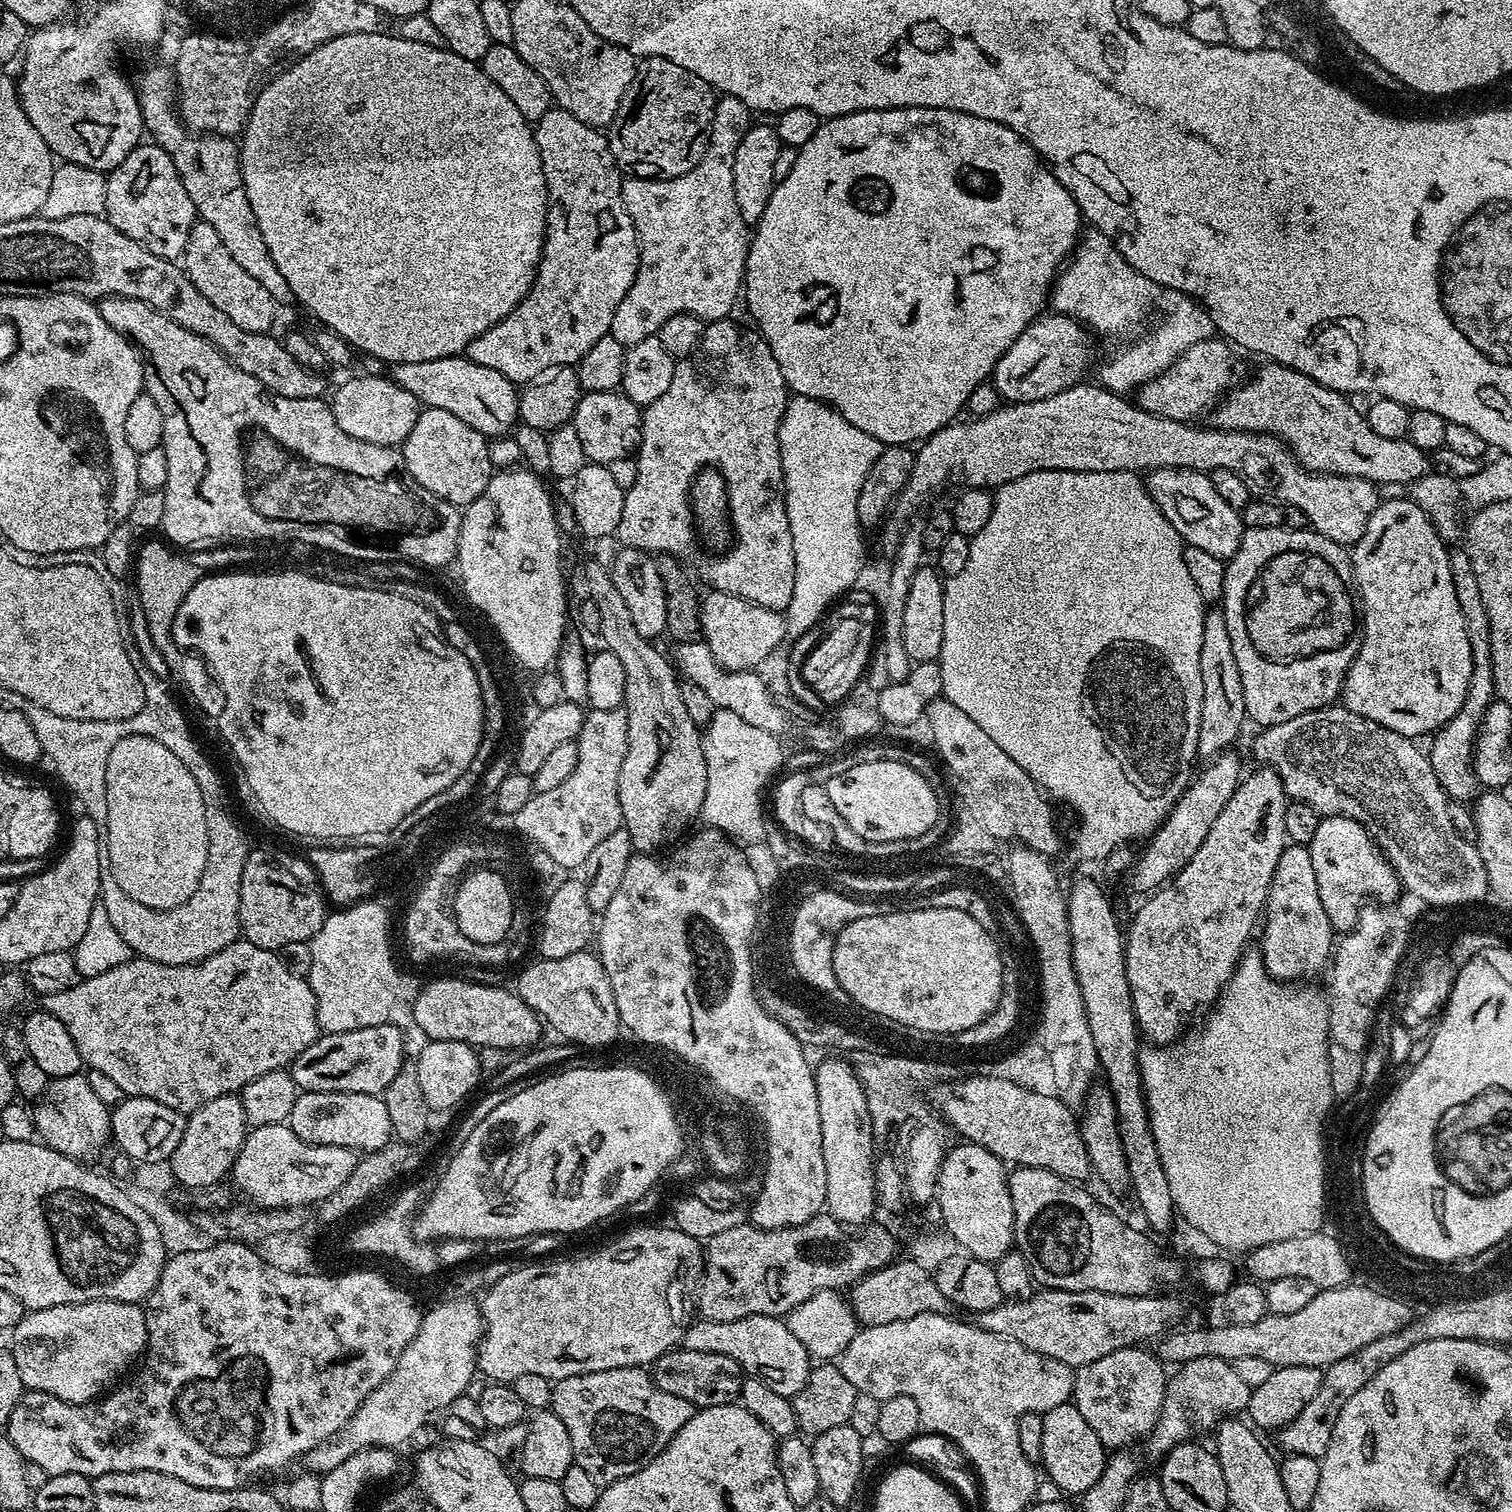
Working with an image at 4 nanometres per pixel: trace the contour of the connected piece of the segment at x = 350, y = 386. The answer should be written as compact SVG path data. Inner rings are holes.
M387 375L356 376L346 381L333 394L330 407L334 422L338 422L350 438L387 448L403 445L422 411L422 405L416 401L414 394L410 394L410 390L402 390L402 386L395 384Z

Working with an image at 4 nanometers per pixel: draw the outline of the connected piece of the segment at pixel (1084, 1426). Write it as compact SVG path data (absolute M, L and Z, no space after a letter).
M1075 1403L1059 1404L1043 1413L1042 1444L1039 1463L1044 1464L1047 1479L1053 1480L1061 1493L1083 1494L1102 1477L1106 1461L1104 1443L1090 1430L1090 1422L1082 1418Z

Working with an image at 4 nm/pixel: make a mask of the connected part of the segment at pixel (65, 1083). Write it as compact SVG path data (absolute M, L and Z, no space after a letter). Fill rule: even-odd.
M79 1074L53 1079L34 1108L35 1131L48 1147L73 1158L88 1158L112 1136L112 1113L109 1105L98 1098L87 1075Z

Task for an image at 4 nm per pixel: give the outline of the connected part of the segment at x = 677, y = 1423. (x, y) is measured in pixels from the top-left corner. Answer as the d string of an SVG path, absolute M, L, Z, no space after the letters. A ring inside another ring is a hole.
M643 1367L598 1370L557 1380L550 1405L570 1434L573 1461L601 1486L650 1463L696 1410L685 1398L660 1389Z

